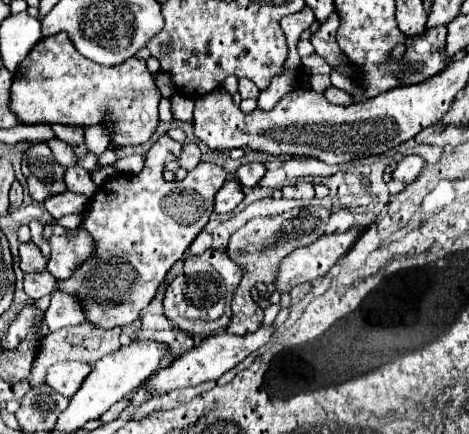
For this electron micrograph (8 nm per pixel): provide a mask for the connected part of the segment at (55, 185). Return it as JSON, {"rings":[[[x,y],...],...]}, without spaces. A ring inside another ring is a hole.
{"rings":[[[34,144],[22,160],[22,172],[30,186],[30,196],[46,200],[52,194],[64,194],[66,168],[56,162],[52,150],[46,144]]]}

